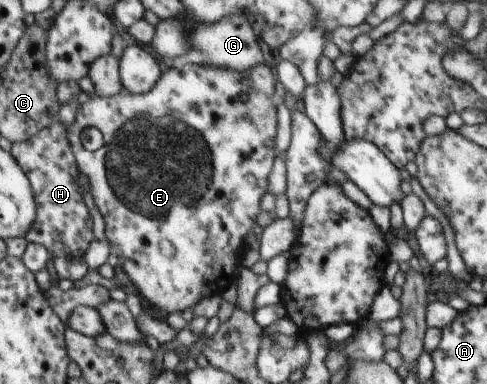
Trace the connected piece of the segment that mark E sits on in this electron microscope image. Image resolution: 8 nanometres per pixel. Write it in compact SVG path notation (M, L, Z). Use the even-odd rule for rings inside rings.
M264 62L244 72L211 64L185 64L181 68L167 67L149 93L134 94L124 89L115 97L98 97L79 105L75 121L68 126L70 142L78 159L78 166L89 179L91 194L103 217L105 236L110 243L112 253L123 262L124 271L140 291L139 295L147 299L153 310L159 309L166 316L177 311L182 312L195 307L201 299L209 295L218 293L223 295L227 288L237 285L236 272L239 267L245 267L241 259L247 251L245 237L247 233L253 231L257 223L257 215L261 213L261 199L269 189L269 175L274 171L274 163L278 159L275 147L278 132L278 99L275 95L277 81L277 76L273 75L271 67L265 65ZM87 127L95 127L103 135L104 144L98 150L87 151L79 138Z

